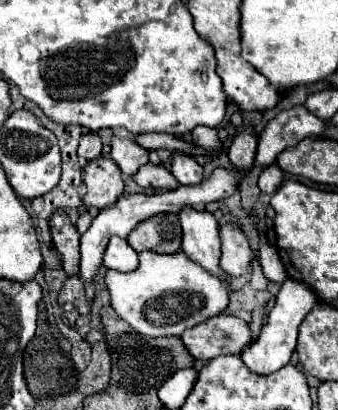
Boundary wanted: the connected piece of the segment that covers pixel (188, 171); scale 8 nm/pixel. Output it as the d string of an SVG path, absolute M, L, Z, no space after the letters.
M177 154L171 162L171 174L179 184L199 184L203 180L203 168L187 154Z

